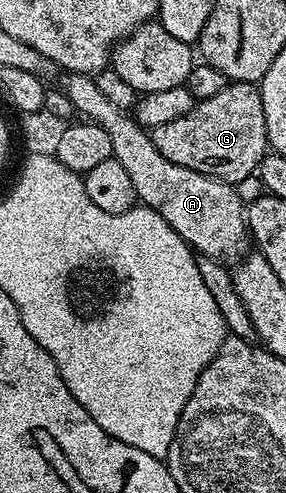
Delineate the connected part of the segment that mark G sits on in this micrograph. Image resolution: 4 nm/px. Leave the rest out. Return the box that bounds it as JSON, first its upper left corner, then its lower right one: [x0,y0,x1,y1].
[152,82,270,185]

